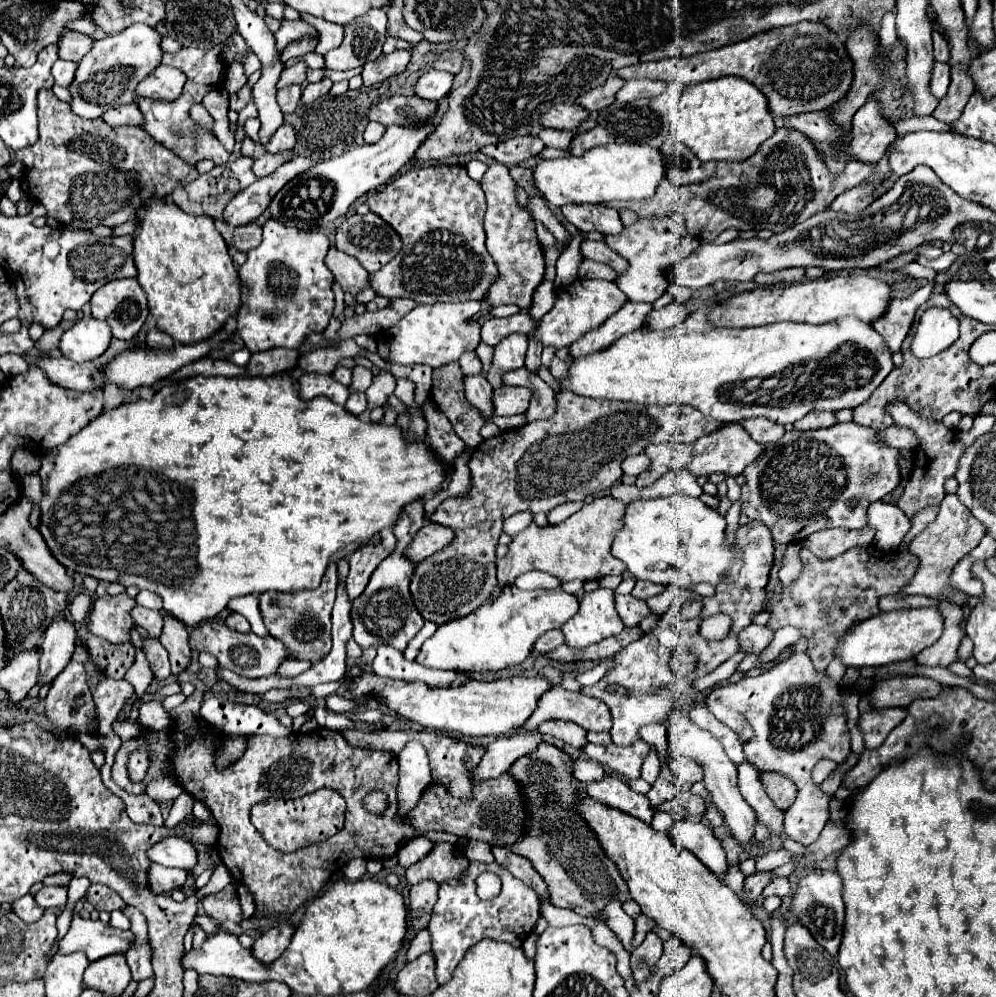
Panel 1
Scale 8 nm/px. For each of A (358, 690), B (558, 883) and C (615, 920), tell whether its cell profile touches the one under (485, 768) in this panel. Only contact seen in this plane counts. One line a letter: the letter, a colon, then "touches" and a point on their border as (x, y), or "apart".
A: touches (508, 734)
B: touches (526, 755)
C: apart

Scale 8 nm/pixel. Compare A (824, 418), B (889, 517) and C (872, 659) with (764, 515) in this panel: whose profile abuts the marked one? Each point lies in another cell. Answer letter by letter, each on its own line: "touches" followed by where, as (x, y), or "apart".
A: touches (816, 429)
B: touches (869, 507)
C: apart

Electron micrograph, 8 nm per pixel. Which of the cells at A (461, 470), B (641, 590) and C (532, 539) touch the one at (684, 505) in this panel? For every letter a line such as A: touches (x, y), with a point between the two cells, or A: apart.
A: apart
B: touches (651, 582)
C: touches (612, 540)

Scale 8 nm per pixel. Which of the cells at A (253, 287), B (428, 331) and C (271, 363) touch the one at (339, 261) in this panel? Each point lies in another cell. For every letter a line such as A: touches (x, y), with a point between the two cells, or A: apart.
A: touches (326, 266)
B: apart
C: apart

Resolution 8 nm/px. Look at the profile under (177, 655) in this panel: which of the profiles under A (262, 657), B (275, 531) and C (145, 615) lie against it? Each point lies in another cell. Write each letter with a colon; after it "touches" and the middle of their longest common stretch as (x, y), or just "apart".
A: touches (189, 640)
B: touches (176, 619)
C: touches (163, 624)

